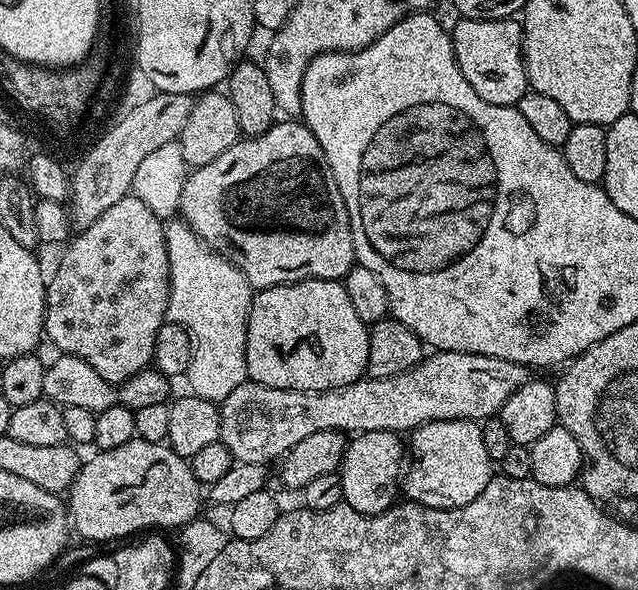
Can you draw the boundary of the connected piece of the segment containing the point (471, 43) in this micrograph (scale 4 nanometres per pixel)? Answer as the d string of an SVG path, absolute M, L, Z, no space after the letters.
M505 17L503 21L493 21L492 19L458 19L455 22L454 29L452 25L450 38L454 44L456 63L464 75L464 79L468 79L468 83L472 83L472 91L476 91L476 95L480 95L480 99L488 99L488 103L517 106L518 100L528 91L526 64L522 62L521 20L514 17Z

